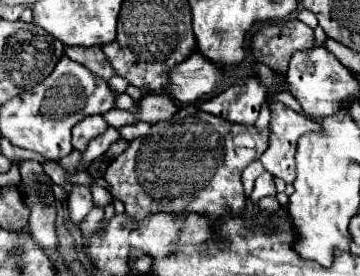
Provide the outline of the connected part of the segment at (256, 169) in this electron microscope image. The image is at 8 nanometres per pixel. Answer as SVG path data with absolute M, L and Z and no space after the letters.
M253 161L253 163L243 171L241 181L243 181L243 187L245 187L245 195L247 195L247 197L249 197L251 189L253 189L255 179L257 179L261 173L265 173L265 167L261 165L261 161Z

